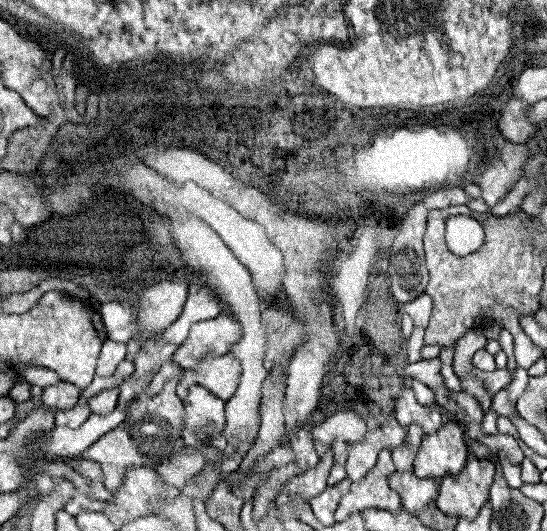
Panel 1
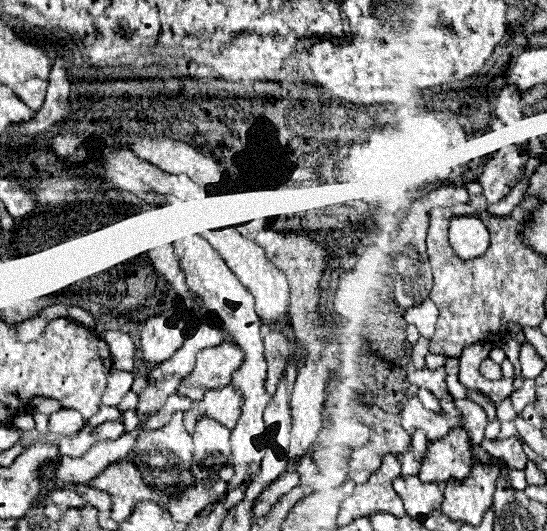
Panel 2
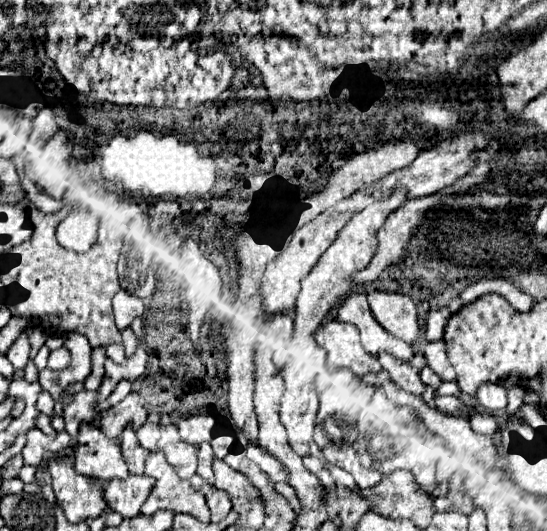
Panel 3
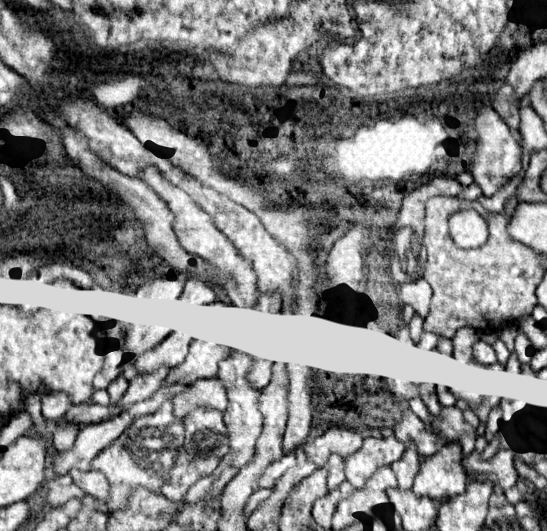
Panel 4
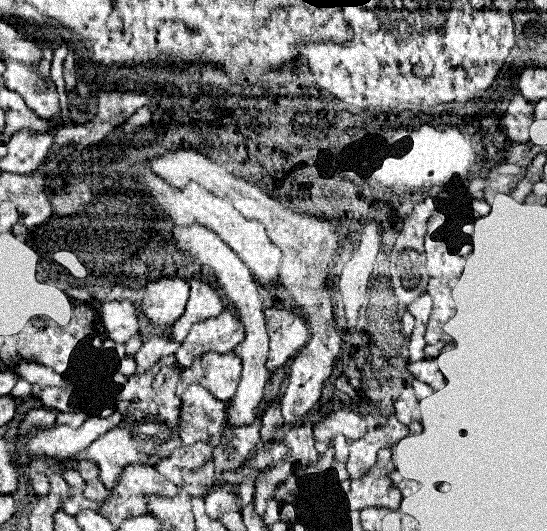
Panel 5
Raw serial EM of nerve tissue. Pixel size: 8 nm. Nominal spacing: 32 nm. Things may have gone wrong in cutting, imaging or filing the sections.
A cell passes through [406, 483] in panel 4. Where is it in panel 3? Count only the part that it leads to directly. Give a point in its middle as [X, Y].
[133, 454]

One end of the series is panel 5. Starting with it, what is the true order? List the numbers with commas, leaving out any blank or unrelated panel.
5, 1, 2, 3, 4

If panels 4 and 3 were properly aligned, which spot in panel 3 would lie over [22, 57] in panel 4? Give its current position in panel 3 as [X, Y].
[531, 81]

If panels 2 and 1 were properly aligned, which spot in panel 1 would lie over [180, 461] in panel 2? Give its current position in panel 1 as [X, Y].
[173, 429]

